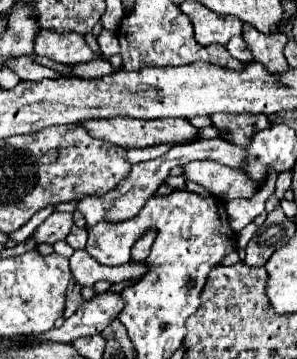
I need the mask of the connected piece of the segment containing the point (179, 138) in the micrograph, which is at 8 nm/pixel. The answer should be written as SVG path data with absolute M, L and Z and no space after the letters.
M110 118L110 120L90 120L82 122L82 126L100 140L112 142L124 150L130 148L148 148L154 144L180 144L186 140L196 140L198 138L198 128L192 126L186 118L162 118L162 120L134 120L134 118Z

